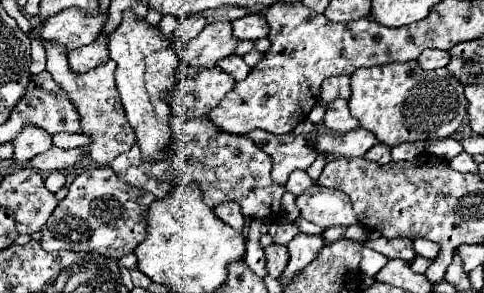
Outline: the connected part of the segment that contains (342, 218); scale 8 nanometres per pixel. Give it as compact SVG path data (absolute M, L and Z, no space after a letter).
M318 184L308 188L306 192L302 192L296 198L296 206L300 208L302 218L322 226L322 230L326 230L334 224L350 226L350 224L358 222L354 210L352 210L352 204L344 192L338 192L332 188L322 188Z

